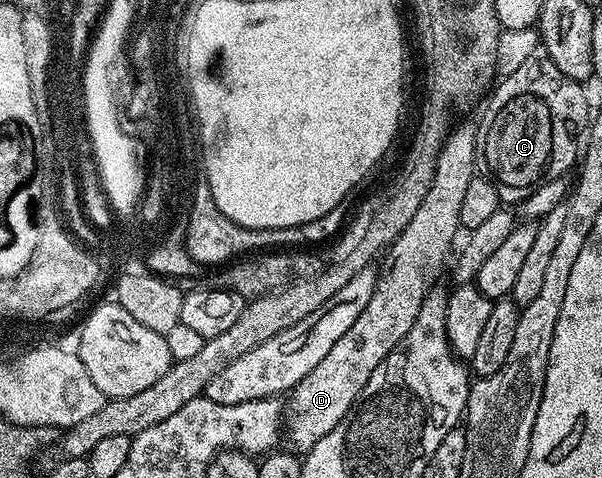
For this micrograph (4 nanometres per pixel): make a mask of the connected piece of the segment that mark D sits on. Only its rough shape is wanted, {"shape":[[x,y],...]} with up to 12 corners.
{"shape":[[455,124],[368,307],[284,401],[310,452],[412,331],[460,233],[480,133]]}

